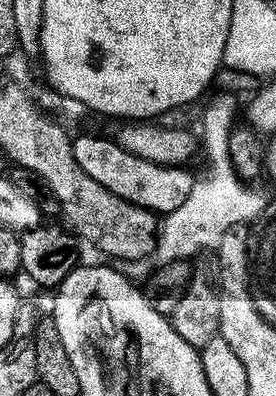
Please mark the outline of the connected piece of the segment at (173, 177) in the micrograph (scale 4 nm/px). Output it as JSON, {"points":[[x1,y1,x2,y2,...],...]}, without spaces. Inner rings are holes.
{"points":[[89,134,76,135,73,138,73,151,75,161,91,180,103,184,107,192,115,192,123,200,135,204,144,210,151,210,158,216,164,216,175,212,187,196,191,196,194,175,188,174,188,169,180,166,160,166,151,164,147,160,139,160,139,156,131,156,123,148,119,148,112,137,92,138]]}

